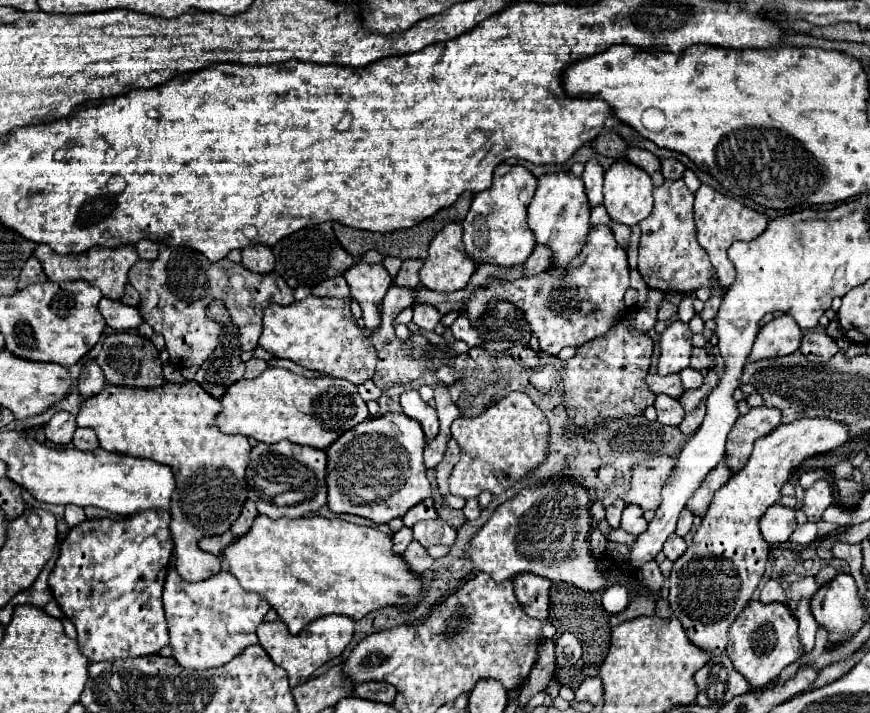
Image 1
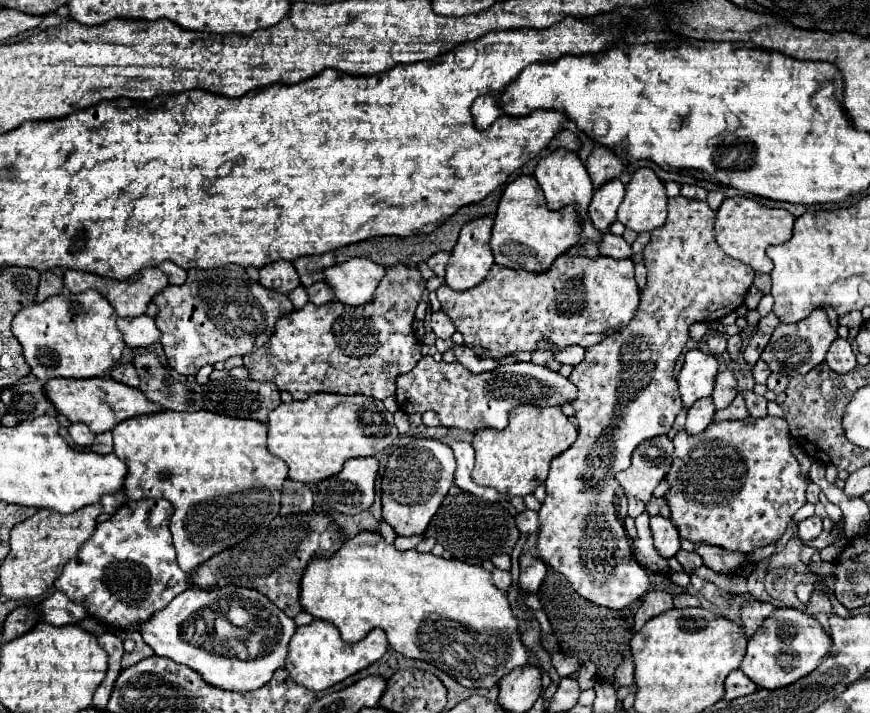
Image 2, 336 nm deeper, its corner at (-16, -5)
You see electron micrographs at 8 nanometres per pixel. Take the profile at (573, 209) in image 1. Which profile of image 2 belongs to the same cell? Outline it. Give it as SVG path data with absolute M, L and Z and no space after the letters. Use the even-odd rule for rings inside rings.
M558 148L554 152L550 152L548 156L544 156L536 170L534 170L534 178L538 180L542 192L544 192L544 198L546 198L546 204L548 208L552 210L560 210L568 204L578 204L580 206L580 218L586 218L586 212L588 212L588 204L592 200L592 194L594 194L594 188L592 188L592 182L588 178L588 172L584 168L584 164L580 162L580 158L566 150L566 148Z

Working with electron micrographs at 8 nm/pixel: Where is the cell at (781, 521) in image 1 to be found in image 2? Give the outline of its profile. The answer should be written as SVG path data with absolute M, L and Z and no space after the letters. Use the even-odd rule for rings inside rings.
M814 514L814 516L806 518L804 522L800 522L798 534L800 534L800 540L812 540L812 538L820 536L822 534L822 518Z

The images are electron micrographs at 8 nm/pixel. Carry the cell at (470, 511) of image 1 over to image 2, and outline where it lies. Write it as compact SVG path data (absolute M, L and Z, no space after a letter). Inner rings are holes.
M526 510L522 514L516 516L516 526L522 532L530 532L530 534L538 534L540 532L540 520L538 520L538 512Z

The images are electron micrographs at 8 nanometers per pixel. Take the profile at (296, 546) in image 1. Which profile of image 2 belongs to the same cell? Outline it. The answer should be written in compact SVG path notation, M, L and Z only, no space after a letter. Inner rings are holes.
M360 532L348 538L328 560L312 560L302 578L300 604L314 618L334 624L346 642L360 642L370 630L382 628L396 652L434 664L466 688L492 688L514 668L530 662L508 594L494 586L488 570L460 560L446 560L432 552L400 552L376 532Z

